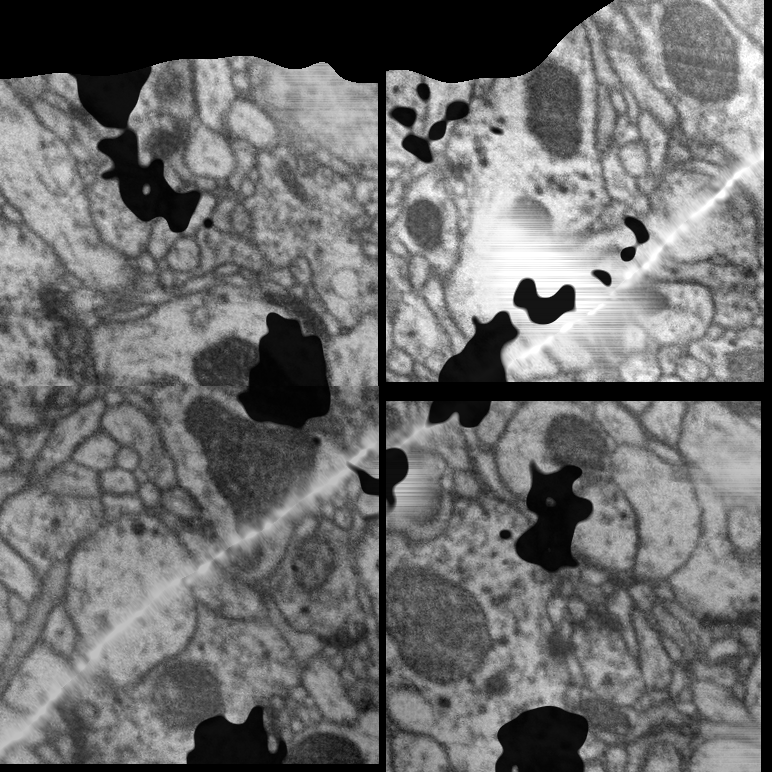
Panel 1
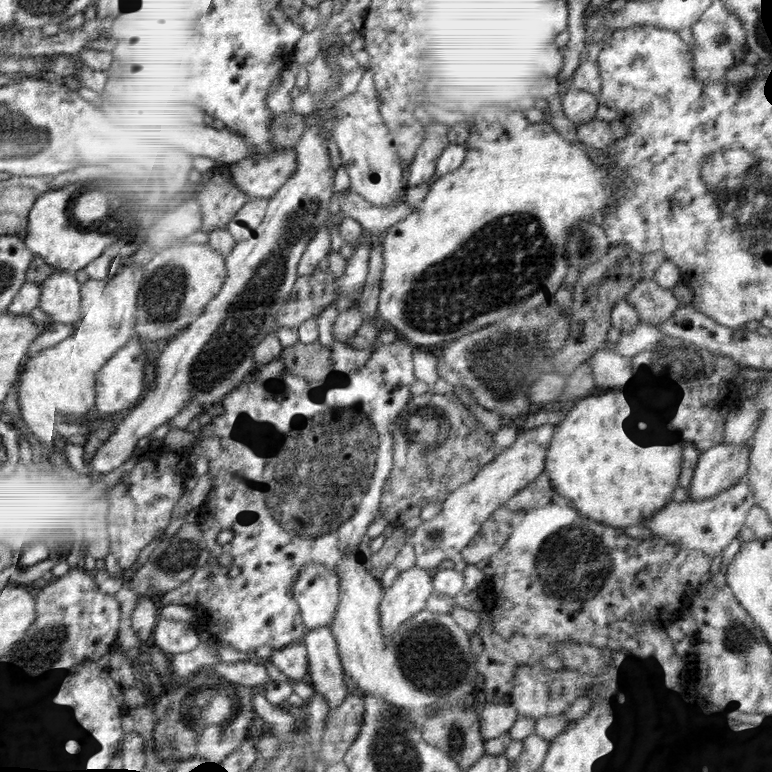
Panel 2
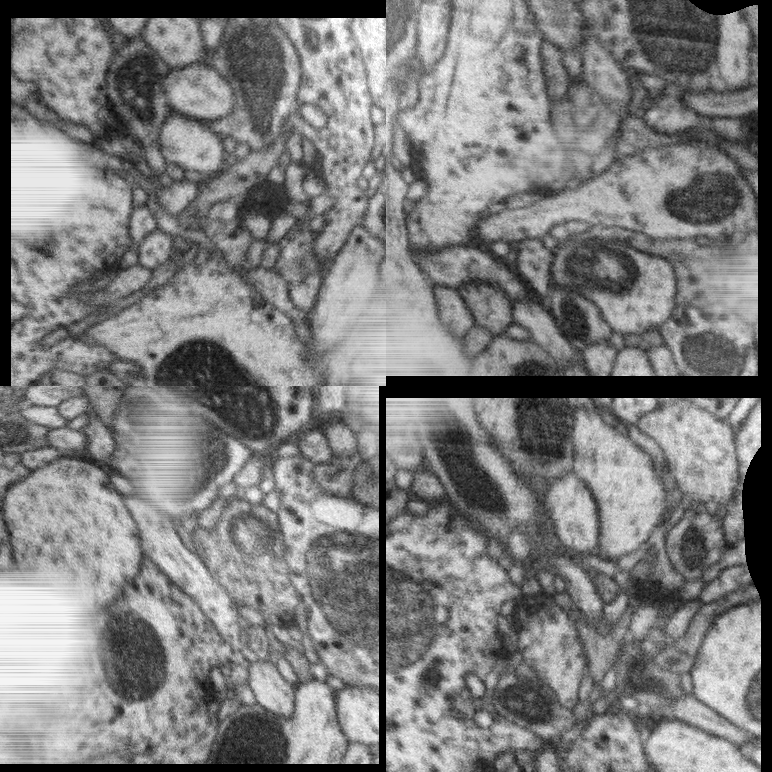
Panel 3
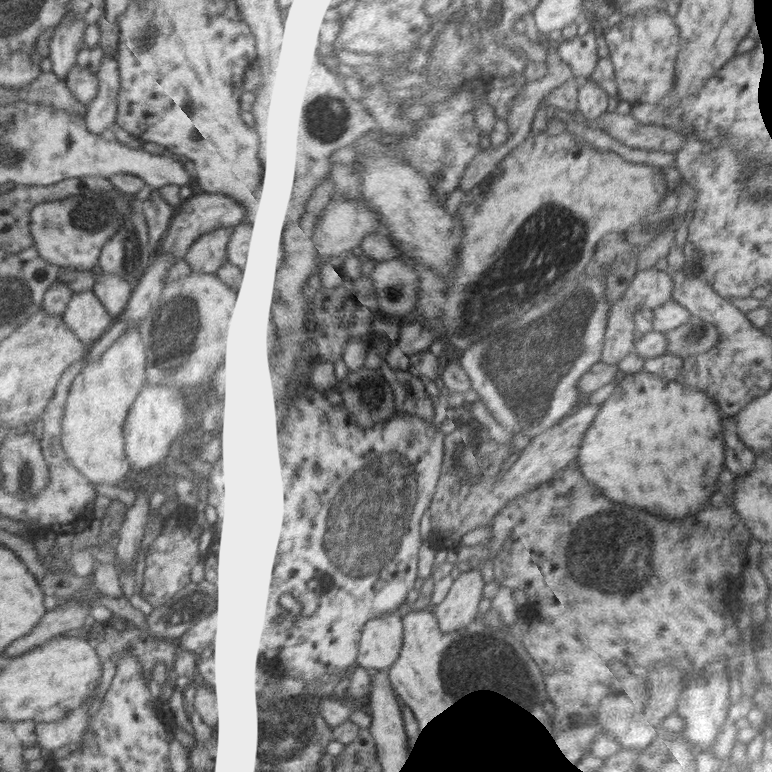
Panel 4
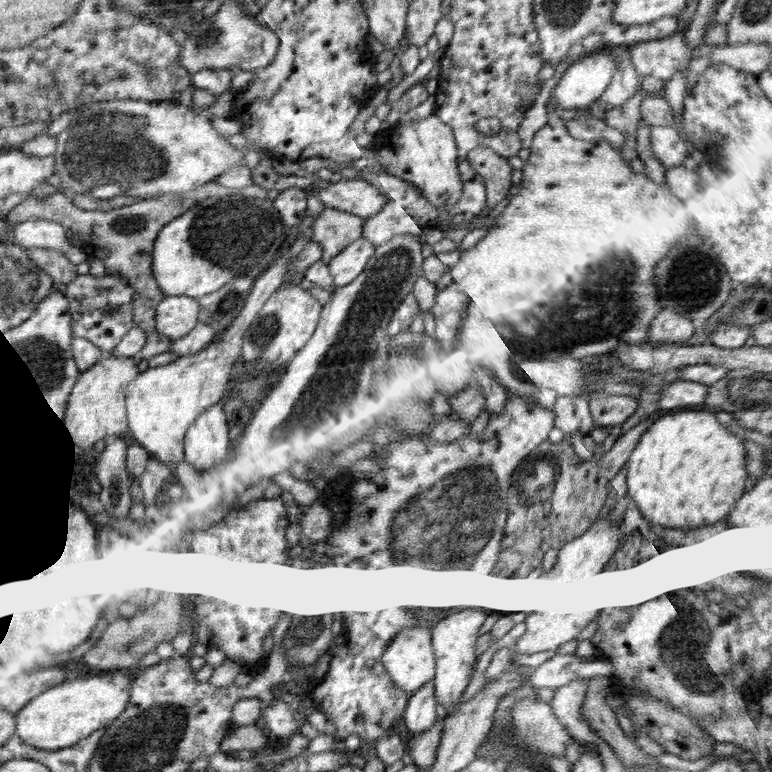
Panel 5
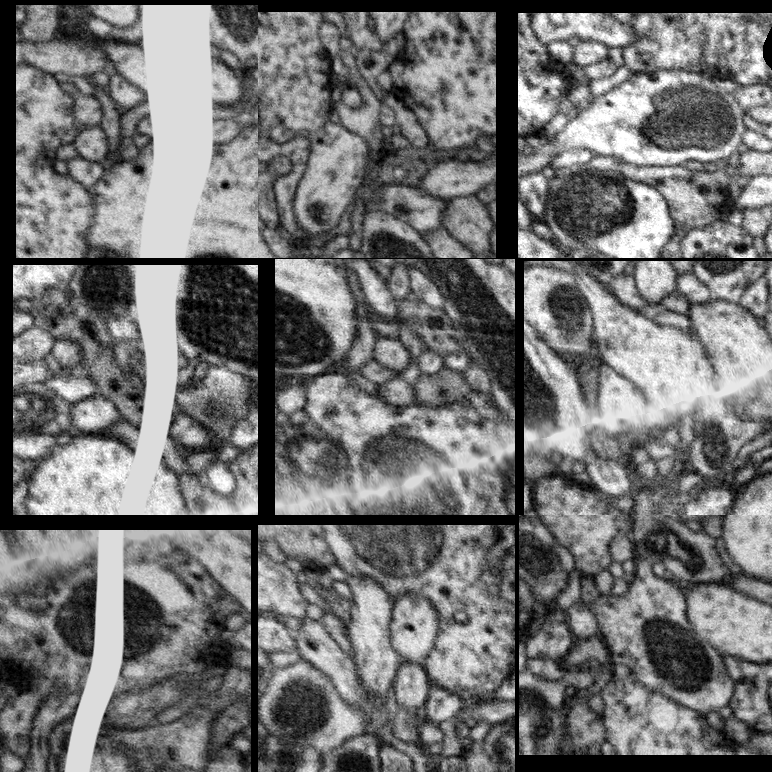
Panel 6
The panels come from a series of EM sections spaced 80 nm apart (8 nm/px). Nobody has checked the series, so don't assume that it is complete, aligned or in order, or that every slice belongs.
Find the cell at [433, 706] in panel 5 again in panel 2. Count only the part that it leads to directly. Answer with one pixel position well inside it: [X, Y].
[326, 674]

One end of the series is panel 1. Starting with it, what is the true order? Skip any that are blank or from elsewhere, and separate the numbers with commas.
1, 4, 3, 2, 6, 5

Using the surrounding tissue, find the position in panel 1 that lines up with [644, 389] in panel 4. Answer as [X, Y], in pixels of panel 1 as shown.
[142, 528]

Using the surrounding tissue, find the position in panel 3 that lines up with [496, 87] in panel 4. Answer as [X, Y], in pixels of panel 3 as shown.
[261, 214]

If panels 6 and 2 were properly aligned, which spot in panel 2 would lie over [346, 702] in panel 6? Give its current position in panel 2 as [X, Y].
[388, 655]

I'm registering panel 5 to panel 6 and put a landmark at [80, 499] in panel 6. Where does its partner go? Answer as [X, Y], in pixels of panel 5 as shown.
[698, 468]

